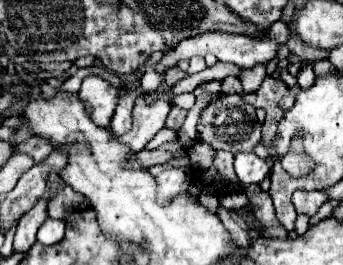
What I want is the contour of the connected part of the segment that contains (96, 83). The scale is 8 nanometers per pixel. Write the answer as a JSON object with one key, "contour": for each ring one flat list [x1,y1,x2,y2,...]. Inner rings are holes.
{"contour":[[88,76,78,92,80,102,86,106,86,114,98,126,108,126,112,112,118,104,118,88,108,84,100,76]]}

